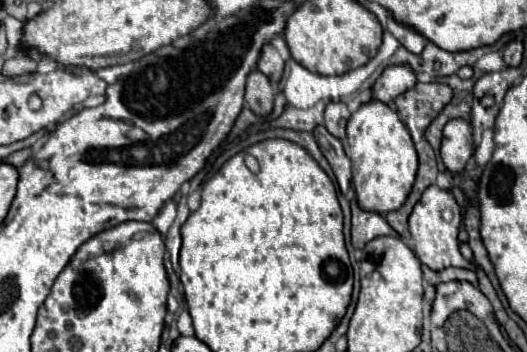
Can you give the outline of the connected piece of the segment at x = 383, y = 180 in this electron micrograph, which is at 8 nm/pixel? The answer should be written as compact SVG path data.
M367 102L357 112L351 114L347 122L347 146L351 160L352 187L357 202L367 212L377 212L381 216L399 210L415 182L417 174L417 152L407 132L407 126L399 120L397 112L393 112L383 102Z

